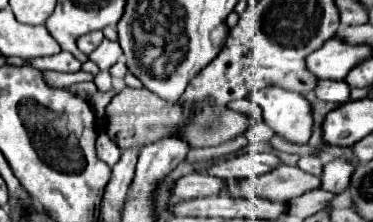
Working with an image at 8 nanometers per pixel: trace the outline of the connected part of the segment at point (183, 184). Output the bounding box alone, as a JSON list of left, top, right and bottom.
[174,172,226,200]

